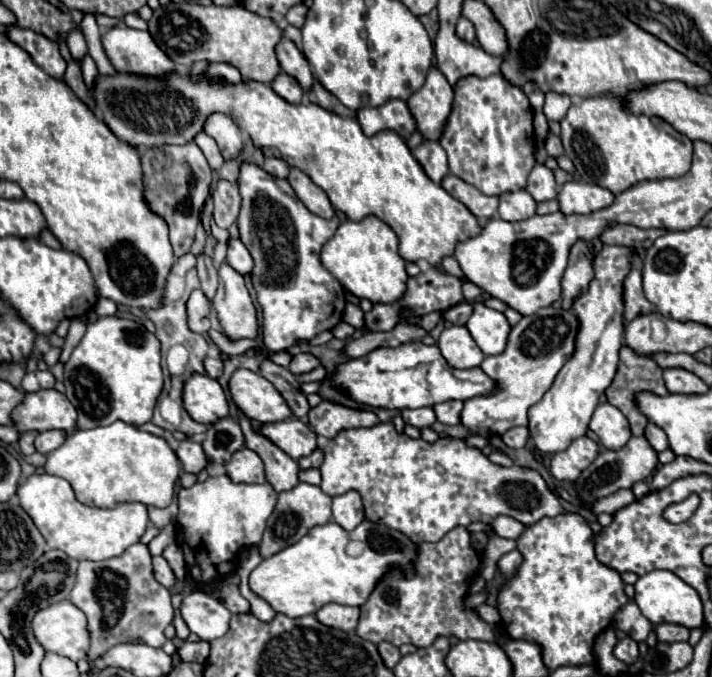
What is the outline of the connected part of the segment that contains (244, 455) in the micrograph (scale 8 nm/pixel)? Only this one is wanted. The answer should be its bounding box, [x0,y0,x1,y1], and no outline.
[225,447,265,483]

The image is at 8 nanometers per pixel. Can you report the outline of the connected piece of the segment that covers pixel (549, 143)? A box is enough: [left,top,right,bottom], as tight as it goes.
[545,133,563,157]

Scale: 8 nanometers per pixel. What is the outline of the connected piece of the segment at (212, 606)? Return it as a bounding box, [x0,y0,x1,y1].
[181,589,231,641]

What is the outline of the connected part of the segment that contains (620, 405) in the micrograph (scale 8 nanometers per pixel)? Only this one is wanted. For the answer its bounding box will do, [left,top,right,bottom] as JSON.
[605,345,669,435]

